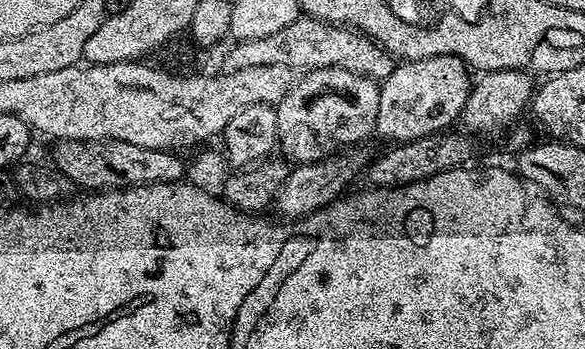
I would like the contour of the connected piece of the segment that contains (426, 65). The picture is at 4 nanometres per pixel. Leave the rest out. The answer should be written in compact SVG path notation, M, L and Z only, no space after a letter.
M438 55L430 59L417 61L400 61L390 71L386 80L379 82L380 94L378 95L378 119L376 120L376 133L384 136L388 143L413 141L422 139L431 133L447 130L452 120L459 118L466 107L466 99L470 95L474 84L473 74L464 60L460 57Z

